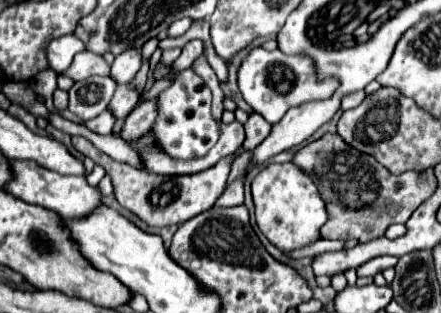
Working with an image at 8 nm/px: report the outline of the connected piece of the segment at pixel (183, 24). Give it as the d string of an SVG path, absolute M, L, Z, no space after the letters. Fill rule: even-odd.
M180 18L180 20L176 20L176 22L170 26L168 36L182 36L182 34L190 28L190 24L192 24L192 18Z

